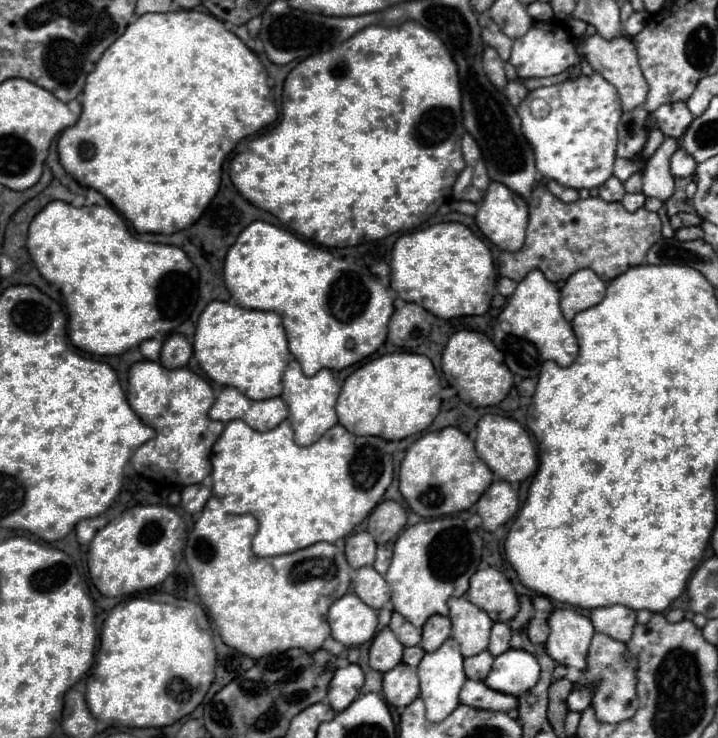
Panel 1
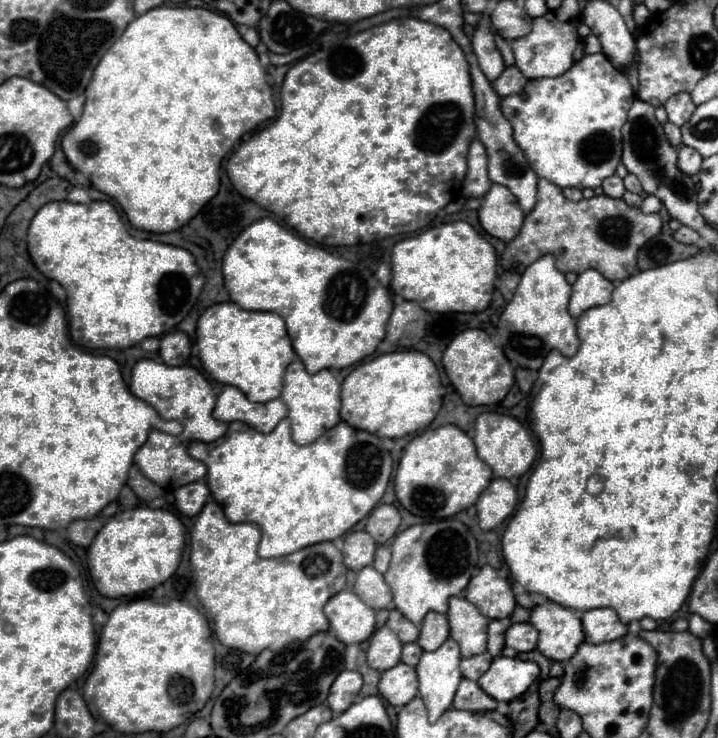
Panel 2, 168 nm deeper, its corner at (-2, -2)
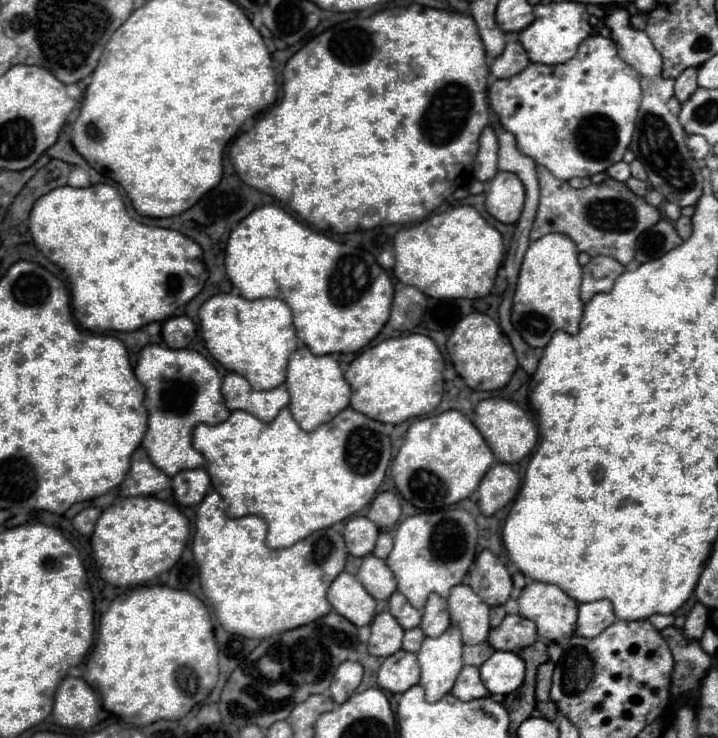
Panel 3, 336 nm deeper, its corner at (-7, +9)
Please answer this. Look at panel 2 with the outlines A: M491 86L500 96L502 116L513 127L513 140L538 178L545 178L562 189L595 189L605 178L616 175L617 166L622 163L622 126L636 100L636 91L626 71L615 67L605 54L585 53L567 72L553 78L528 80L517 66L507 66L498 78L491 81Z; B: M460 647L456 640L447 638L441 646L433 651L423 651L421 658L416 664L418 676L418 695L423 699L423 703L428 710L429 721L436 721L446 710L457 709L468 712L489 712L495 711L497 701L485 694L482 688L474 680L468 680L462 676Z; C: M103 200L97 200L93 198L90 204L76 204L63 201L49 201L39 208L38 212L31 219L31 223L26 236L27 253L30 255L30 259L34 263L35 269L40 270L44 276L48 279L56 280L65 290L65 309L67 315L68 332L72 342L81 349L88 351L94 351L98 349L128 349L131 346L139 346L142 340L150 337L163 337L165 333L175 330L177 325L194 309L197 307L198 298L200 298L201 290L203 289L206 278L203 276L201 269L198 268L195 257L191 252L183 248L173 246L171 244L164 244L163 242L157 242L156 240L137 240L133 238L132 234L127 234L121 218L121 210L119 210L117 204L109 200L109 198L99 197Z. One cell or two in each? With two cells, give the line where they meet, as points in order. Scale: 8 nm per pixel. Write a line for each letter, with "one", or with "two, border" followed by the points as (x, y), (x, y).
A: two, border (528, 80), (520, 92), (500, 97)
B: two, border (464, 677), (460, 680), (454, 691), (452, 706)
C: one

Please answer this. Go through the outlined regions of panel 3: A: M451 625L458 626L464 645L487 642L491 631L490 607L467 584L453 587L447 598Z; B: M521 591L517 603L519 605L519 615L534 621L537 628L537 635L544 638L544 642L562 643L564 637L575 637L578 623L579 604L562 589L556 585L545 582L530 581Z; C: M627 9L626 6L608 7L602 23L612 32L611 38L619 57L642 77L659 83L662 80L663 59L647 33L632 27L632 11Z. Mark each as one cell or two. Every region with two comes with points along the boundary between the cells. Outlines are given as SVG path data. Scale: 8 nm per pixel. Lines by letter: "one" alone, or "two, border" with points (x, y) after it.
A: one
B: one
C: one

